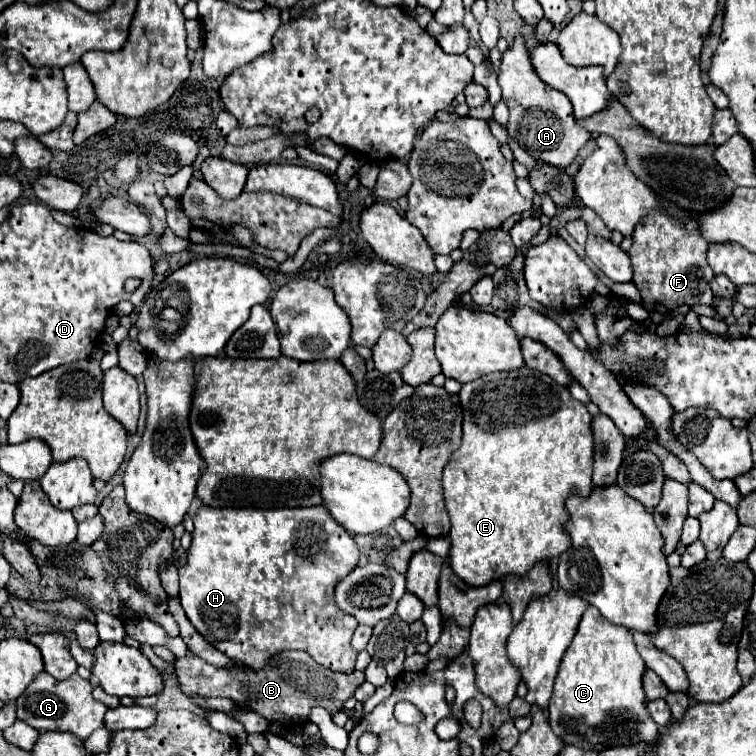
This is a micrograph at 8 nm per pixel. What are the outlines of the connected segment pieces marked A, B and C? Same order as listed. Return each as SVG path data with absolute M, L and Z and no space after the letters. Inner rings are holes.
M516 38L514 46L502 54L498 84L502 88L502 100L510 110L510 120L506 124L510 138L514 138L530 156L538 158L540 162L550 162L552 166L566 168L578 150L590 140L590 132L574 122L572 104L568 98L558 90L546 86L536 76L522 38Z
M290 650L284 654L278 654L272 658L272 668L264 668L264 670L250 670L250 668L214 668L210 664L206 664L202 658L192 656L192 658L184 658L184 660L176 660L176 674L180 672L180 684L182 690L186 694L198 694L198 696L222 696L222 698L230 698L240 706L250 706L254 712L258 712L260 716L264 716L268 722L282 722L282 724L306 724L308 722L308 710L312 706L322 706L326 708L330 714L338 712L344 704L344 700L348 700L350 696L354 696L356 688L364 682L364 672L350 672L350 674L338 674L332 670L324 670L322 666L318 666L306 652L300 650Z
M588 606L556 676L548 706L552 732L564 744L598 752L618 744L652 744L658 736L658 726L644 708L644 670L646 666L636 652L630 630L612 626L594 606Z

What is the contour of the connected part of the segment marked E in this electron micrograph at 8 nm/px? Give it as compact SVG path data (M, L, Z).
M526 366L520 370L514 370L514 372L488 374L474 382L468 382L462 386L458 396L460 396L460 404L464 410L462 444L456 452L452 452L452 458L448 460L448 464L444 468L444 478L442 478L444 502L446 502L446 510L448 510L450 524L452 524L450 526L452 546L448 552L448 564L456 572L456 576L460 576L464 582L468 582L468 586L486 586L488 582L500 580L508 574L524 578L536 564L550 564L556 556L560 556L570 546L570 538L564 532L564 522L568 520L564 502L572 488L576 488L580 492L580 496L588 496L592 490L592 452L594 452L594 440L592 440L592 432L590 432L592 416L588 414L588 410L582 402L578 402L570 396L566 386L560 386L550 376L534 372Z

